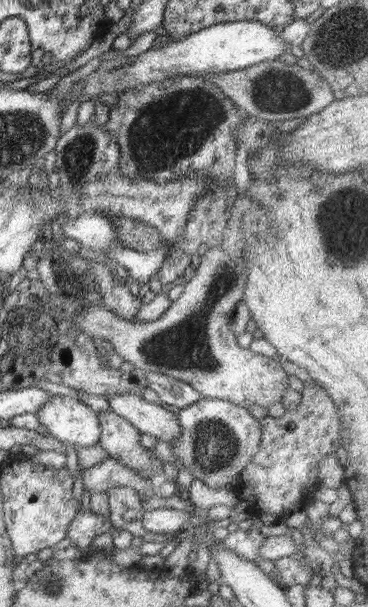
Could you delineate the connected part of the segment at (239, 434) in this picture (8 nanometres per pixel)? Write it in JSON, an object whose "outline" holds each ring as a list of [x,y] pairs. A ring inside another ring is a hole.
{"outline":[[[202,398],[178,411],[181,428],[173,452],[178,463],[186,467],[195,480],[212,489],[223,489],[238,479],[250,459],[258,453],[261,441],[261,424],[247,408],[230,401]]]}

